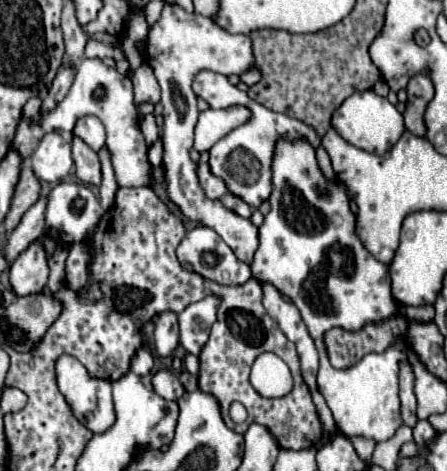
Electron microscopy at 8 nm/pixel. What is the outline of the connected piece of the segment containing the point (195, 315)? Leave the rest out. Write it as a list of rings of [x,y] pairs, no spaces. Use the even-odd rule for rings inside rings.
[[[208,296],[200,302],[186,306],[178,314],[180,324],[180,344],[190,354],[200,354],[202,346],[208,342],[210,328],[216,322],[216,306],[220,300],[216,296]]]

